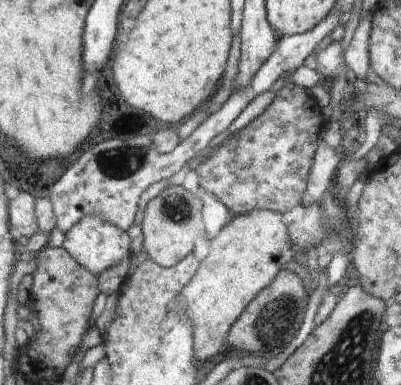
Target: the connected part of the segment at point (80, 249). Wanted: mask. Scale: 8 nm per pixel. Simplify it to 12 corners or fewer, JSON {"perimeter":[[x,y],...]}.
{"perimeter":[[81,217],[62,247],[97,276],[131,257],[127,231]]}

